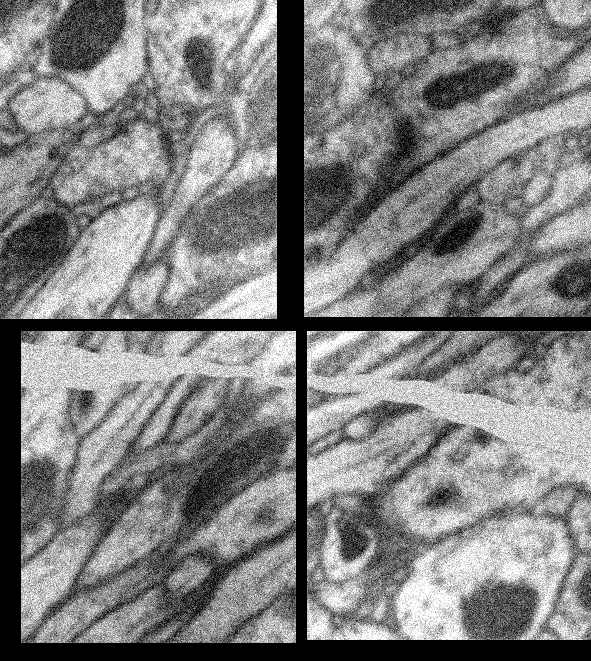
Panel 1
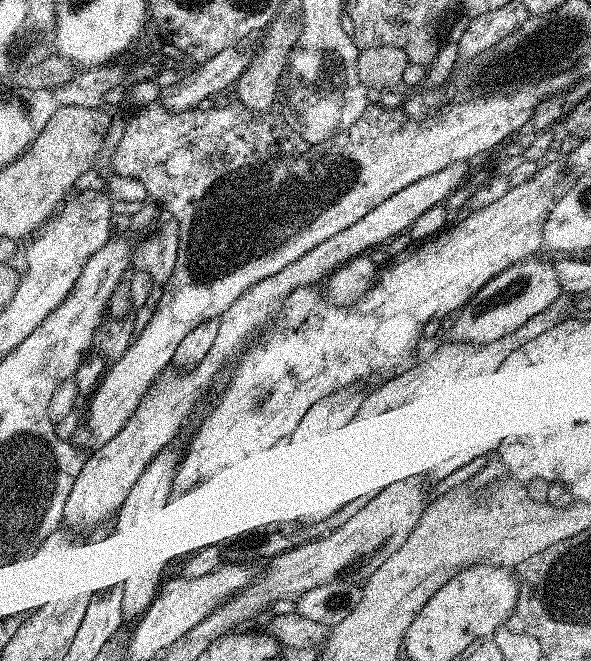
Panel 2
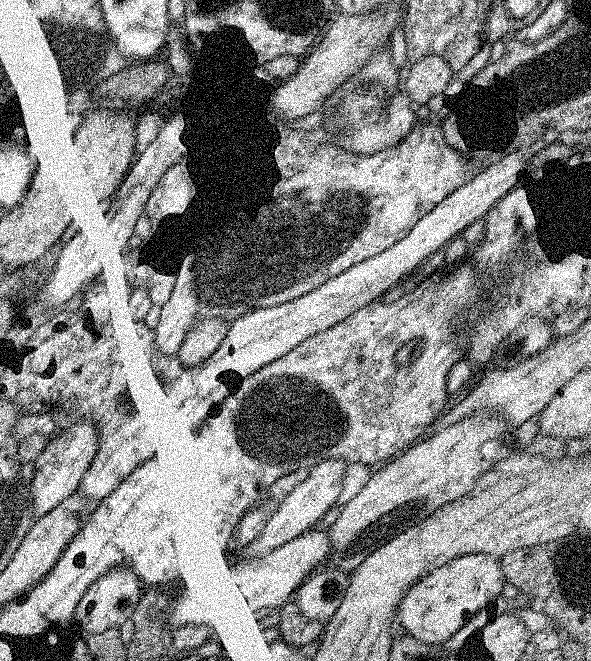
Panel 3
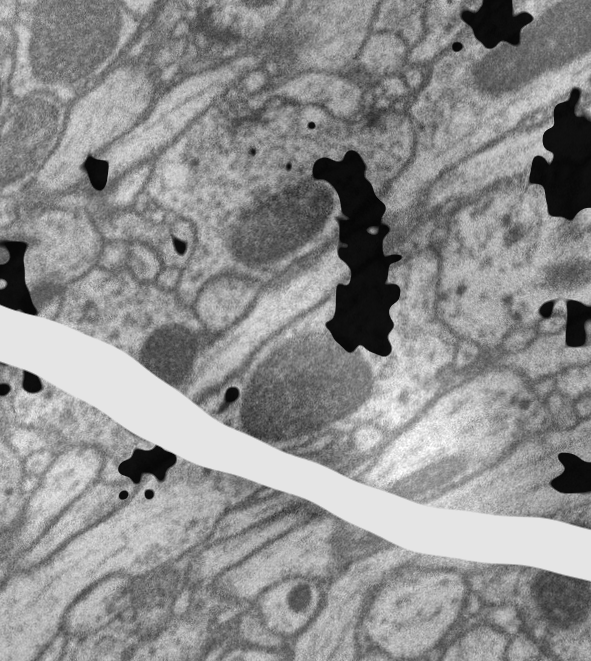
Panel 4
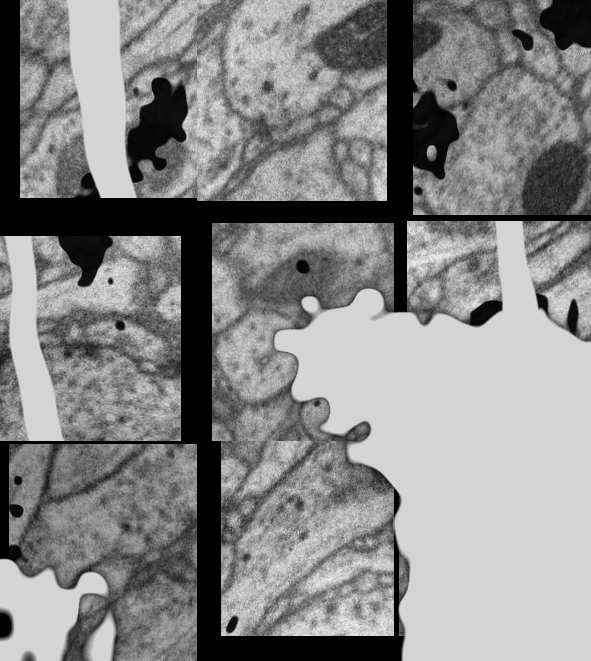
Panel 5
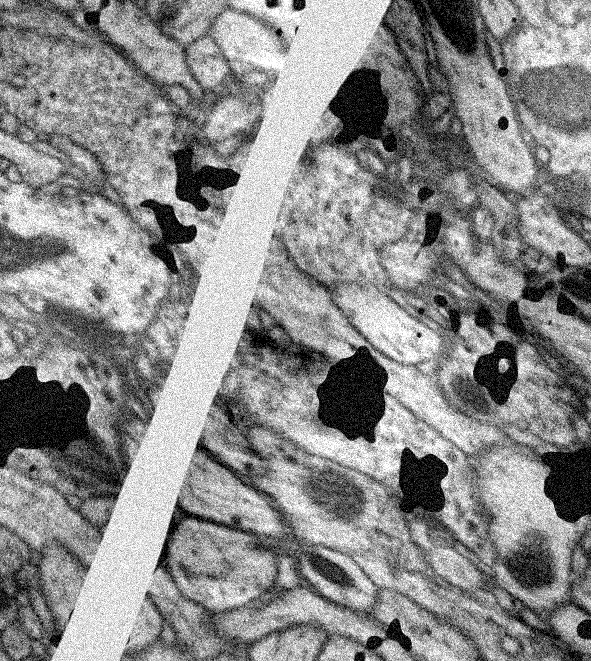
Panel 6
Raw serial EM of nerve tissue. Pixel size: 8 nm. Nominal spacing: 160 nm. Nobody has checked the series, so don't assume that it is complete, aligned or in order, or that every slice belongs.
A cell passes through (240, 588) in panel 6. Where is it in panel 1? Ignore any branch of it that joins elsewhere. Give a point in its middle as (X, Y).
(489, 589)

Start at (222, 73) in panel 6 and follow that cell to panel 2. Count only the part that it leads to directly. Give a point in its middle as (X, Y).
(379, 68)

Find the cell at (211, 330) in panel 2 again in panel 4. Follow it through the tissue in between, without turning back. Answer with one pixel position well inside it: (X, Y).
(225, 299)

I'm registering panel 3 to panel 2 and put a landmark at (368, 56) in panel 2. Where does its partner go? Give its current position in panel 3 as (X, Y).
(423, 70)

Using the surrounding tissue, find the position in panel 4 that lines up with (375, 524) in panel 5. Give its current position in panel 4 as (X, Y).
(547, 96)

